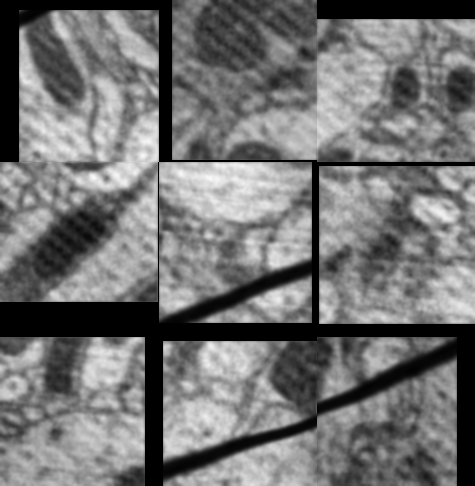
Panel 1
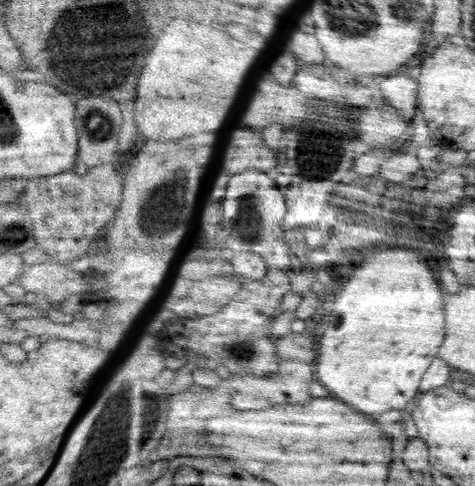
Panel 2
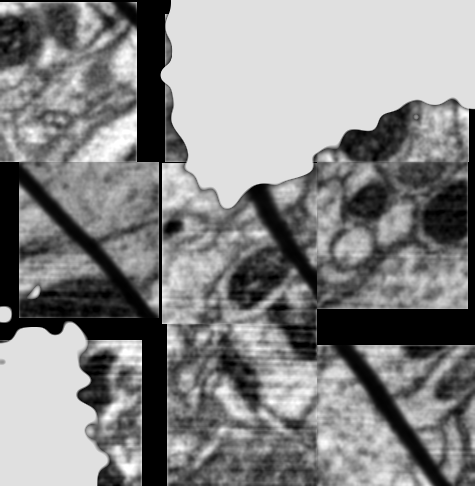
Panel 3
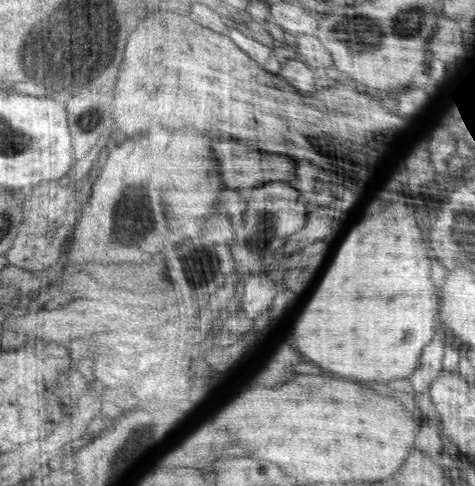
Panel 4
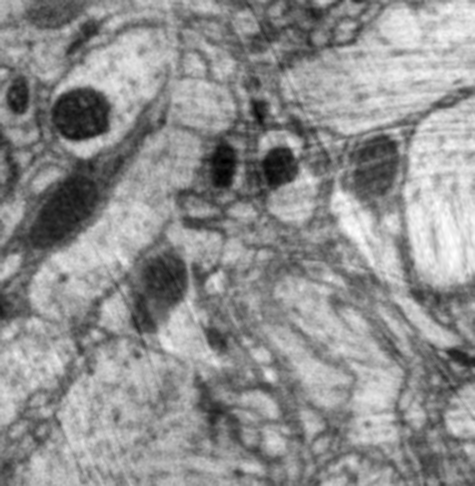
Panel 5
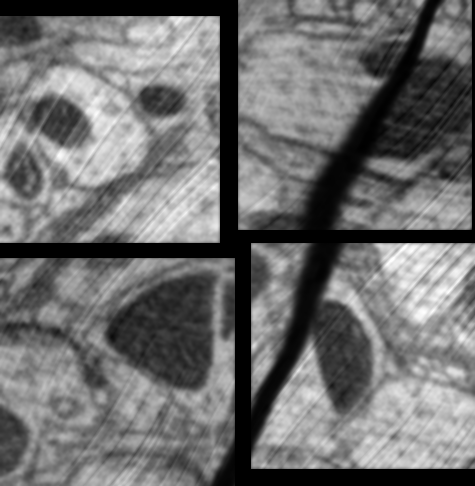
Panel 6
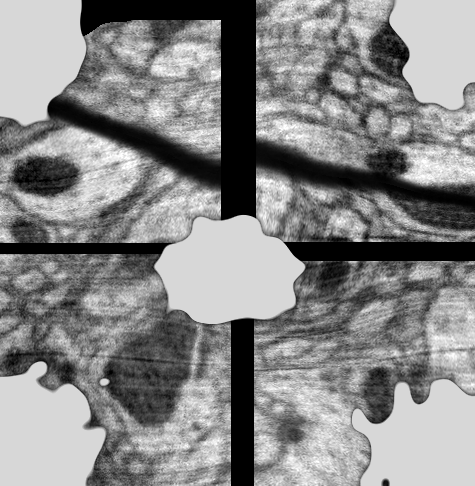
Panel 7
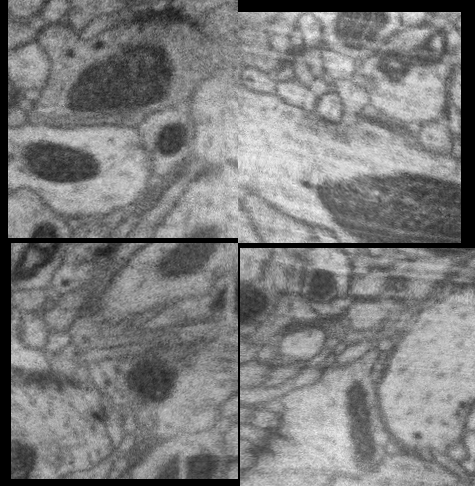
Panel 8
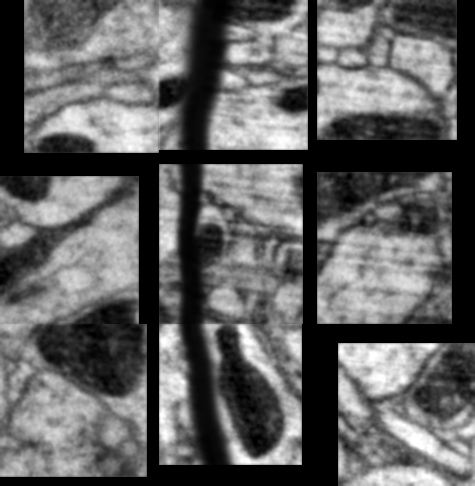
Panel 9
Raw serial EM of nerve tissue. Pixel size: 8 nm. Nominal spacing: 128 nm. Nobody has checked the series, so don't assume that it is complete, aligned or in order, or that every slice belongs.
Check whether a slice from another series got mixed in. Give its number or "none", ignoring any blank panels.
3

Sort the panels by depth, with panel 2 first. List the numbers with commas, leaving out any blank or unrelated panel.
2, 4, 8, 7, 6, 9, 1, 5

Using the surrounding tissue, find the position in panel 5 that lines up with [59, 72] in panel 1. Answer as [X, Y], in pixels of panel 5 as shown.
[363, 357]

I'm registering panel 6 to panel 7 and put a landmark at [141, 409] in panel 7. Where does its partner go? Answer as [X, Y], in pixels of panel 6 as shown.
[171, 371]

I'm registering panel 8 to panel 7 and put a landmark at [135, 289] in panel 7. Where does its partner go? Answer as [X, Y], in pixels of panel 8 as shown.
[143, 300]

